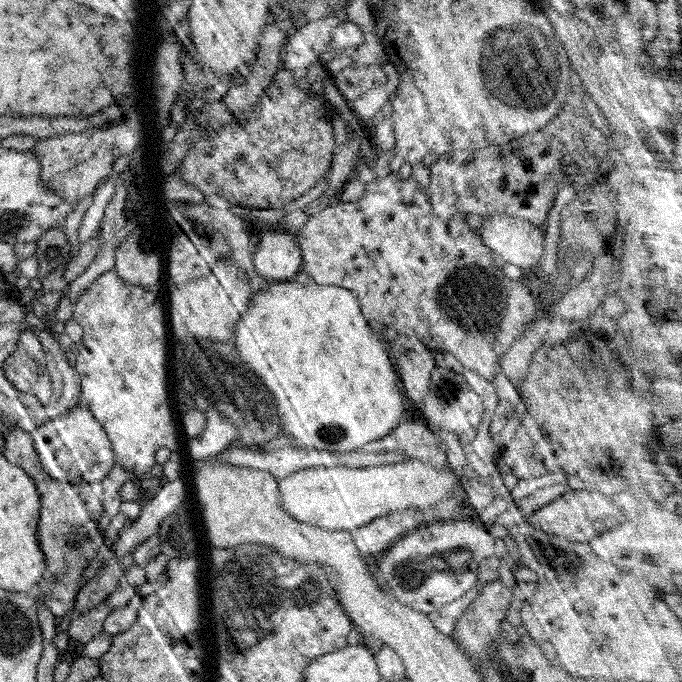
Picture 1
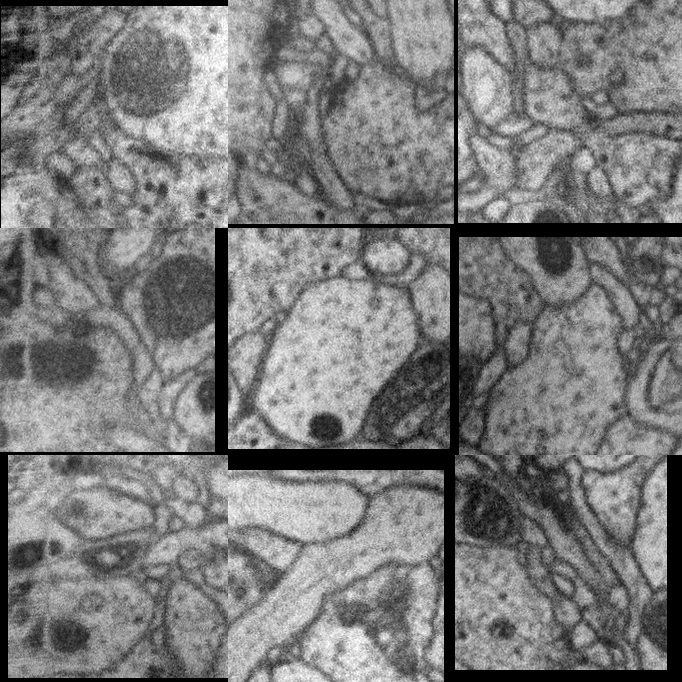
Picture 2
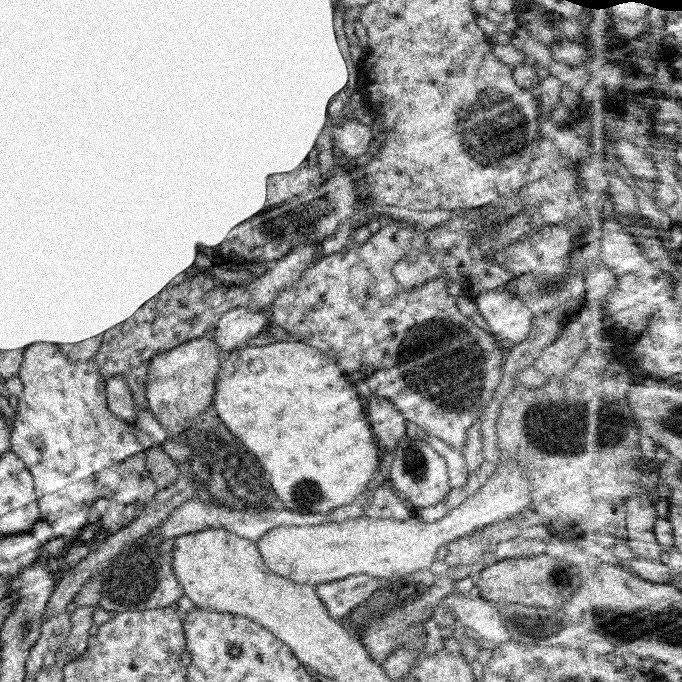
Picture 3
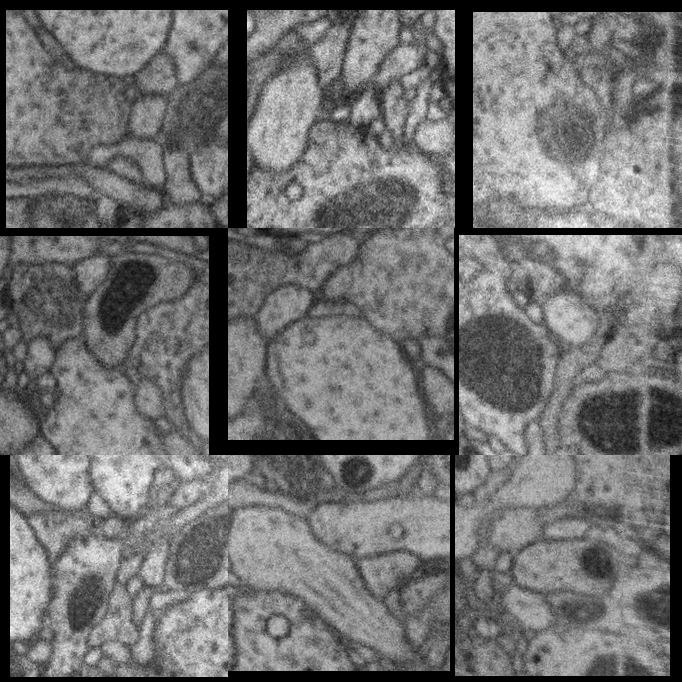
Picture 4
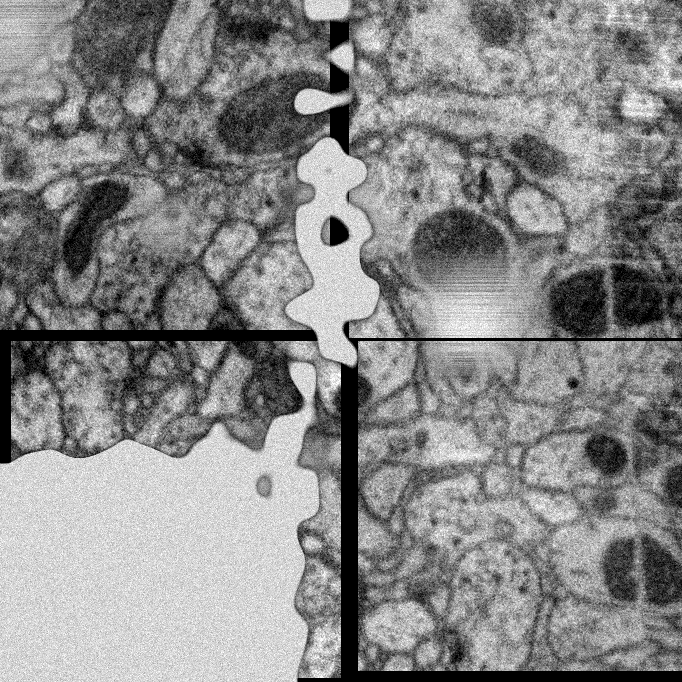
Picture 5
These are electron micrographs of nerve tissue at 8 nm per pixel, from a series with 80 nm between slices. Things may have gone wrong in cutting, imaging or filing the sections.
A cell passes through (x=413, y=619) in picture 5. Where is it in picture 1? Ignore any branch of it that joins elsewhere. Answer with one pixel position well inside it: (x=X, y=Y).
(x=338, y=680)

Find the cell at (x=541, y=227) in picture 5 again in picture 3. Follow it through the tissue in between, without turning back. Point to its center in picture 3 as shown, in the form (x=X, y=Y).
(x=508, y=319)

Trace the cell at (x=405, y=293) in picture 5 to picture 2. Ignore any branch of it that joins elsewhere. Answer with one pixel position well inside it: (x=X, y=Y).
(x=242, y=359)

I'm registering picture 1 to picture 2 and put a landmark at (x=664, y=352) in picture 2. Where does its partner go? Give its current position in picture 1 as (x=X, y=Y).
(x=38, y=342)

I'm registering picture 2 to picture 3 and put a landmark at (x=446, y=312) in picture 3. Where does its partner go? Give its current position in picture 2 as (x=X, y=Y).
(x=175, y=249)

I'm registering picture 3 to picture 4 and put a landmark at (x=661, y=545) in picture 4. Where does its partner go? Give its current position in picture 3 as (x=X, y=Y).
(x=626, y=561)

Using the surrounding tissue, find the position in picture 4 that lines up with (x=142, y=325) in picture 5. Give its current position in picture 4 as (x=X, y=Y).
(x=171, y=408)

